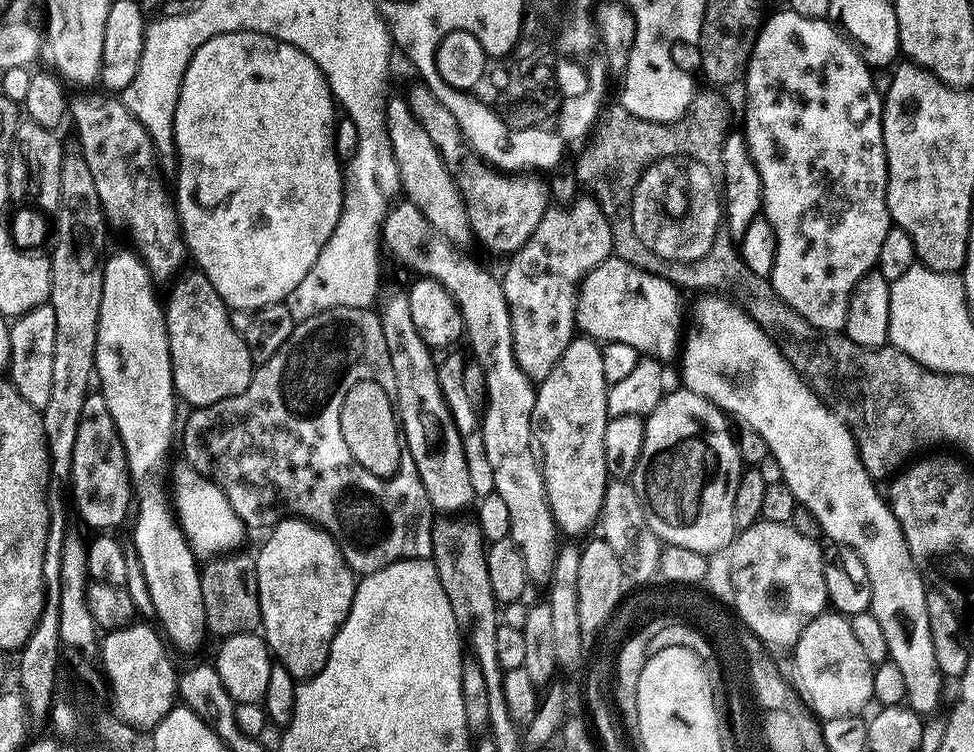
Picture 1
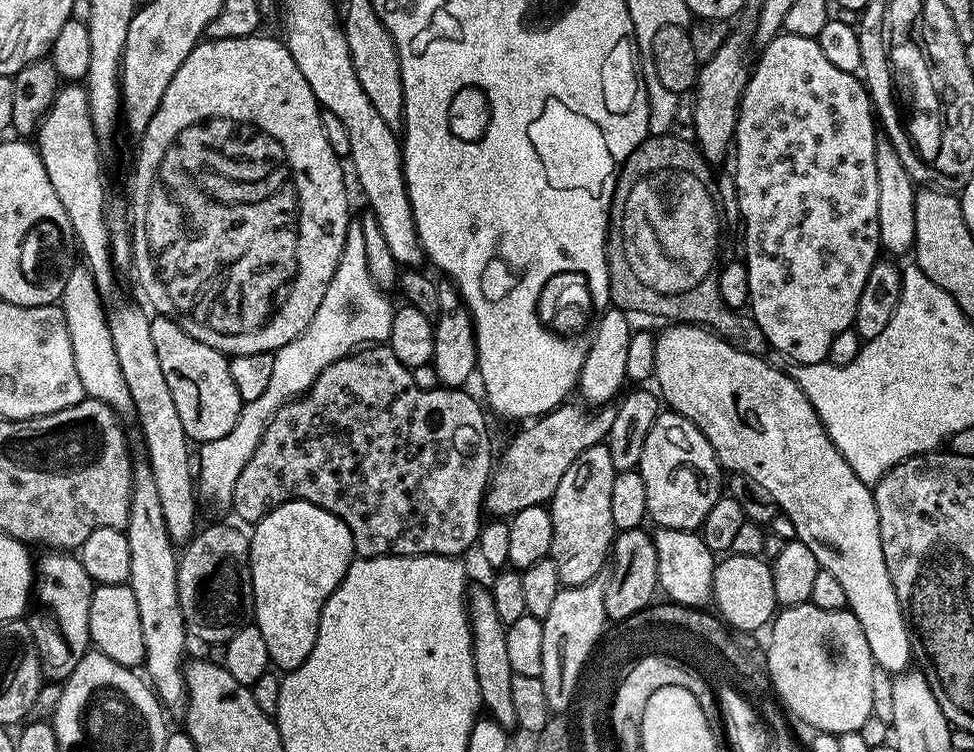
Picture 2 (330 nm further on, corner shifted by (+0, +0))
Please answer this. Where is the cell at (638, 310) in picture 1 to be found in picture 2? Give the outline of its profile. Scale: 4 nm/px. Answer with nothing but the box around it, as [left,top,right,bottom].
[654,322,914,674]

